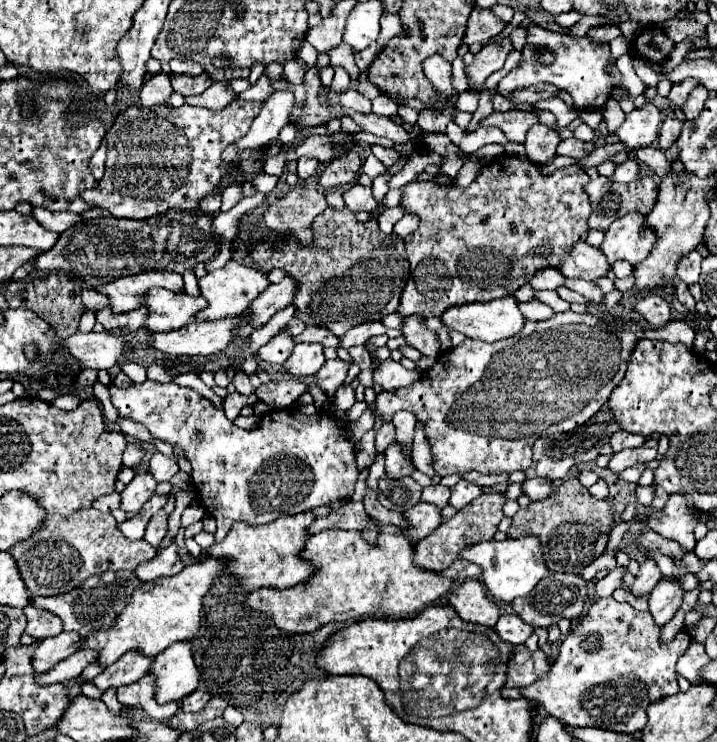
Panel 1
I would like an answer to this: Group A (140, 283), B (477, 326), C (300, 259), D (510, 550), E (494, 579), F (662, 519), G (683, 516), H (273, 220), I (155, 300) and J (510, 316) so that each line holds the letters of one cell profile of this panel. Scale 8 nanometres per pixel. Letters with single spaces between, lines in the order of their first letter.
A
B J
C
D E
F G
H
I

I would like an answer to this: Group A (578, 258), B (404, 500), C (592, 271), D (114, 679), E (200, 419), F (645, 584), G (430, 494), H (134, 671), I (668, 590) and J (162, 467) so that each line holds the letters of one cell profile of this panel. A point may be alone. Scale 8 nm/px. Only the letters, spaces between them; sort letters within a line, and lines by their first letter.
A C
B
D H
E
F
G
I
J

